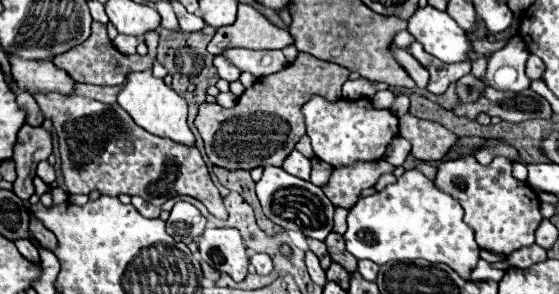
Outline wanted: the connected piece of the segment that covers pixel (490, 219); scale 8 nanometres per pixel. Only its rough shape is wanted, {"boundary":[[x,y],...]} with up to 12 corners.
{"boundary":[[495,156],[441,160],[435,186],[465,210],[479,248],[535,242],[539,196]]}

